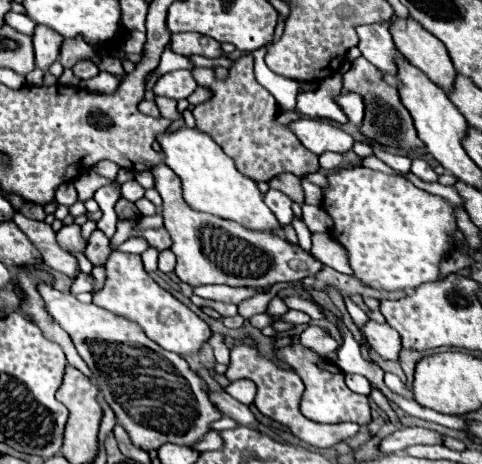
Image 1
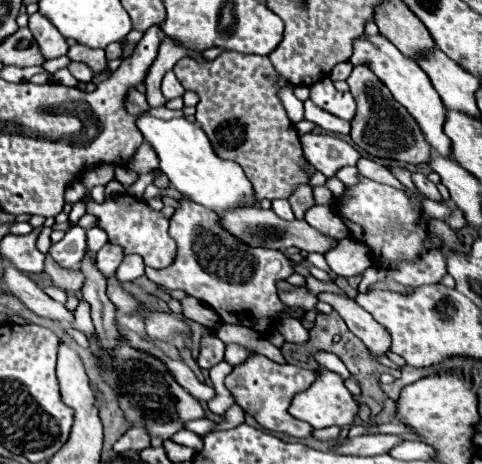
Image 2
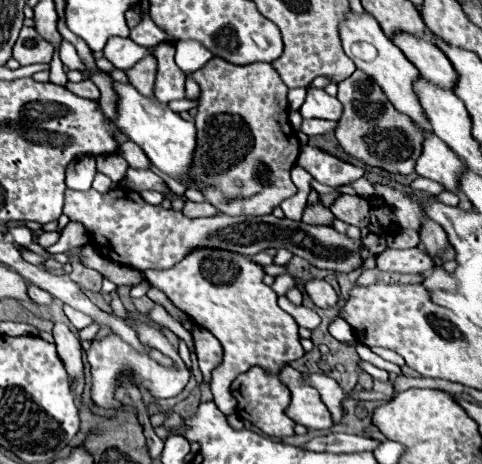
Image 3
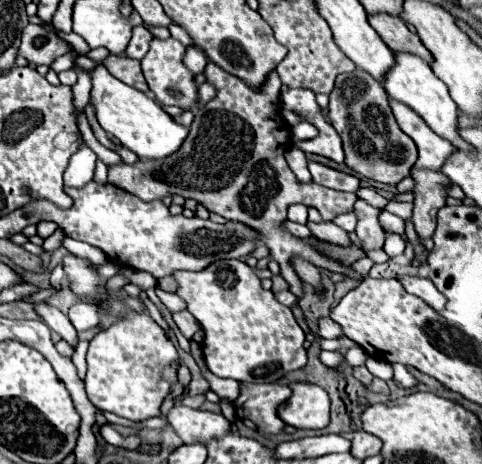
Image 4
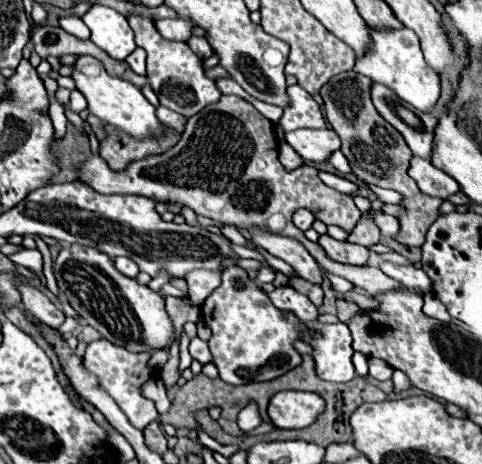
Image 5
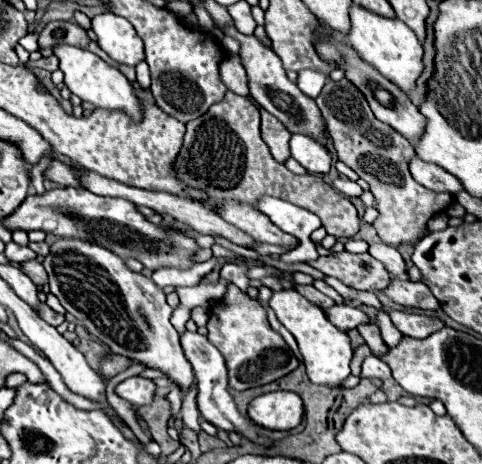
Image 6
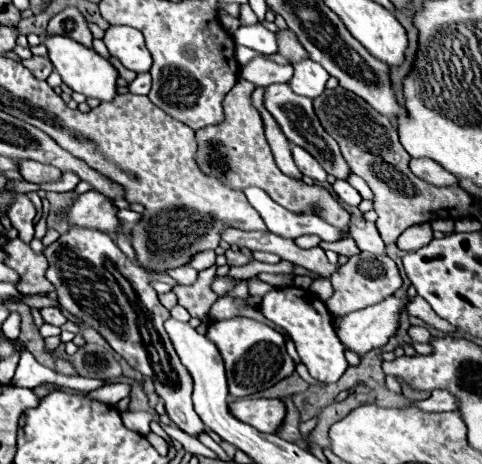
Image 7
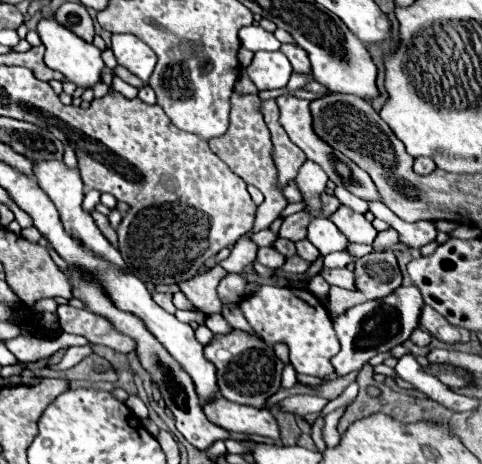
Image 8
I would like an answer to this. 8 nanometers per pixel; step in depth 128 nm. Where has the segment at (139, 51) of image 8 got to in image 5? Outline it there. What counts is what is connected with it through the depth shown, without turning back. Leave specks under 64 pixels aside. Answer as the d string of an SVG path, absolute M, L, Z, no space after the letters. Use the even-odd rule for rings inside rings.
M94 4L82 16L82 20L92 32L90 40L104 52L108 52L108 56L112 56L114 60L126 60L126 56L136 50L134 32L128 20L114 8Z

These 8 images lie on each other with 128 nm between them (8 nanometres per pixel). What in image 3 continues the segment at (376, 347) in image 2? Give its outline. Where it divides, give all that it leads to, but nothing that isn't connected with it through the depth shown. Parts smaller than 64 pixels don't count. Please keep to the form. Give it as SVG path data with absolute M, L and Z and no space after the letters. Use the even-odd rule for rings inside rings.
M312 278L306 282L306 292L318 308L330 308L330 306L336 306L338 302L338 294L334 292L334 288L328 282L318 278Z

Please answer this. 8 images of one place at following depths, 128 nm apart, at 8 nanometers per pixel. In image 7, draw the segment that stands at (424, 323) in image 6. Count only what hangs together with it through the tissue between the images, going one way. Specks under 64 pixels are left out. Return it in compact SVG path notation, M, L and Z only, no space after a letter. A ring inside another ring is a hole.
M410 326L408 334L410 334L410 338L412 338L414 342L422 342L422 344L428 344L428 342L430 342L430 332L428 332L428 328L424 328L424 326Z

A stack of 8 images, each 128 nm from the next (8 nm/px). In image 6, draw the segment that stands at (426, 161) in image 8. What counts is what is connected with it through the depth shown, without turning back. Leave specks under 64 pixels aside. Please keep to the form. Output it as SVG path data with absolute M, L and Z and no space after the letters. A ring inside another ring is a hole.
M412 158L410 172L414 180L426 186L428 190L434 190L434 192L460 192L462 190L462 184L460 180L456 180L456 176L448 174L444 168L436 164L422 162L420 158Z

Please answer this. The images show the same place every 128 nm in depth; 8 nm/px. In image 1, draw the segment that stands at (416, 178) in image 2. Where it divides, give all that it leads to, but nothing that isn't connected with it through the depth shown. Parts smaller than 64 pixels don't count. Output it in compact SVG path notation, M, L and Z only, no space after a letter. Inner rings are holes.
M420 158L412 160L412 174L416 174L416 176L418 176L420 180L424 180L424 182L436 182L436 180L438 180L436 172L434 172L424 160L420 160Z

